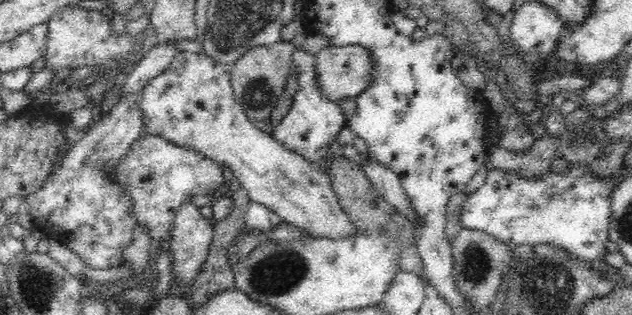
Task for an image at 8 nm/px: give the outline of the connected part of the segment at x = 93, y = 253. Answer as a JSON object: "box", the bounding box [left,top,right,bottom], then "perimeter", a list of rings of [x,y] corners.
{"box":[24,43,176,270],"perimeter":[[[164,43],[143,53],[139,63],[126,76],[120,102],[86,130],[86,138],[75,139],[60,166],[48,173],[38,190],[25,197],[24,206],[33,218],[33,230],[59,241],[78,254],[87,266],[98,270],[120,266],[124,262],[124,250],[136,238],[139,224],[134,197],[120,185],[116,171],[110,173],[108,169],[122,164],[132,146],[148,131],[148,120],[141,108],[144,90],[152,79],[171,67],[176,54],[175,49]]]}

